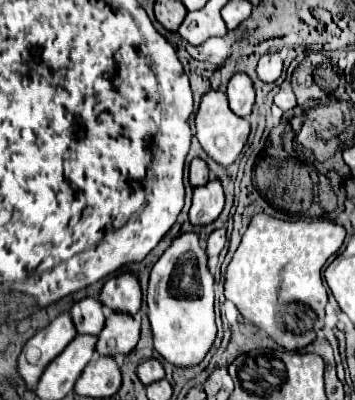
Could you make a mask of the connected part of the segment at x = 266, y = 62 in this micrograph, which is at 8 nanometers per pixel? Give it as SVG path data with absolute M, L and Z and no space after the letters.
M279 52L265 54L257 64L257 76L267 84L275 82L281 76L281 70L283 70L283 58L279 56Z

